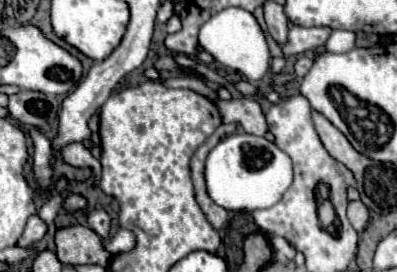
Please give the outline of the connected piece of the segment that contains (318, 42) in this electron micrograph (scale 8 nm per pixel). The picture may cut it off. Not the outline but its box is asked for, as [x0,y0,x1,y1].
[282,26,330,56]

